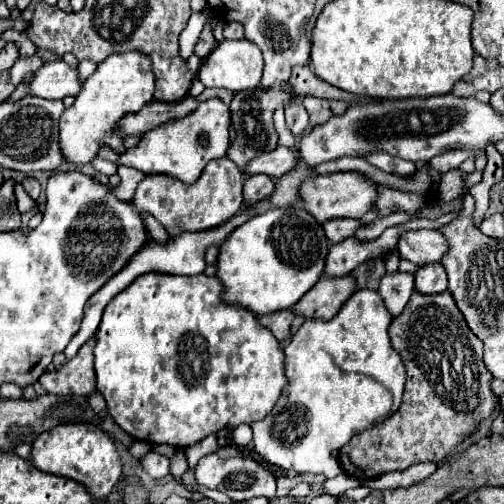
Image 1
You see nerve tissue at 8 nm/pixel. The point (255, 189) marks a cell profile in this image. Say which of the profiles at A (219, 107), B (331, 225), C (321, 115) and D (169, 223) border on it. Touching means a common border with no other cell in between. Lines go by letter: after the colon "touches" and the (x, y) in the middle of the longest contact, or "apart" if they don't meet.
A: apart
B: apart
C: apart
D: touches (242, 190)

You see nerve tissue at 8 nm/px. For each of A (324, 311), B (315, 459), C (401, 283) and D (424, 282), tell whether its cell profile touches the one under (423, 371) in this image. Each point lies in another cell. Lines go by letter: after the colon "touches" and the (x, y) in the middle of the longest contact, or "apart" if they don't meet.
A: apart
B: touches (399, 405)
C: touches (405, 305)
D: touches (430, 293)

